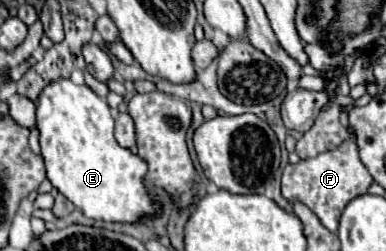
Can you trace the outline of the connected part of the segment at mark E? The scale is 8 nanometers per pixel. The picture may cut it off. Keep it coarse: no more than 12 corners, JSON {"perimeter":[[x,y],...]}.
{"perimeter":[[41,89],[47,179],[85,217],[157,213],[105,99]]}

